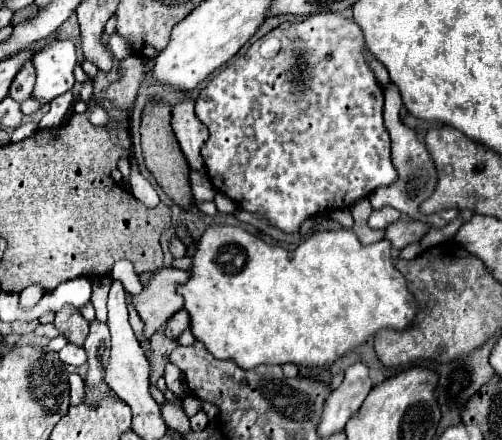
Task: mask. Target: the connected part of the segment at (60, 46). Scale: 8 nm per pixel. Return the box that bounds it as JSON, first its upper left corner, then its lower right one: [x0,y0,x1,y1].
[32,41,76,105]

